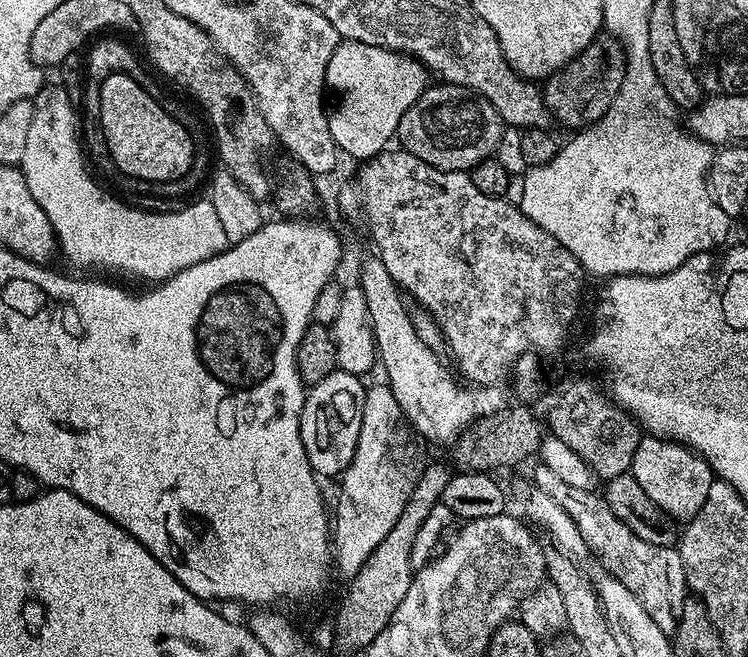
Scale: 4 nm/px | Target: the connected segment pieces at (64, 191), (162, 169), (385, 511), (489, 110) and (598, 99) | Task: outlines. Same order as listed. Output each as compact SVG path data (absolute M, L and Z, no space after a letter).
M45 86L36 93L34 103L34 122L30 122L26 150L22 153L22 162L18 167L24 173L26 186L30 186L34 202L38 202L38 206L46 210L46 218L50 218L59 251L65 252L74 263L105 264L108 268L121 268L124 272L134 272L152 280L148 282L163 282L229 247L226 230L222 230L222 222L211 199L196 200L177 212L143 212L140 208L131 208L130 205L107 196L88 173L90 168L86 163L82 132L78 127L78 108L76 104L76 108L72 105L71 94L64 88Z
M124 73L110 74L108 78L100 84L100 96L101 102L101 128L105 132L106 142L109 146L109 153L112 155L113 161L116 163L117 170L120 174L130 176L133 181L135 180L149 180L154 183L162 183L164 181L182 180L188 171L191 170L192 159L194 157L194 145L192 140L192 134L184 128L183 123L177 117L173 116L171 111L167 107L165 109L158 101L155 100L156 96L151 92L147 92L134 80L132 77L128 77Z
M380 382L365 391L362 427L351 465L341 473L338 516L332 530L332 558L343 581L357 576L362 562L386 538L402 514L422 471L422 461L392 388Z
M443 82L437 85L437 88L425 87L424 93L414 102L414 106L410 106L406 114L402 114L402 122L396 131L398 141L400 140L399 147L414 154L414 158L422 158L422 162L440 168L443 172L471 173L482 161L495 157L506 125L498 110L494 110L494 106L486 102L486 98L482 98L472 89Z
M601 34L575 60L549 76L542 84L544 107L549 117L564 128L587 130L610 110L626 74L626 54L615 37Z

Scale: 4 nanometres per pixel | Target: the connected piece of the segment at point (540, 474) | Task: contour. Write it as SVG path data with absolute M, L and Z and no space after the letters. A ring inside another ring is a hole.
M537 463L532 472L535 491L546 494L562 506L582 534L585 549L600 559L600 564L607 575L613 576L626 590L638 598L642 610L654 618L658 630L669 634L675 633L680 624L680 615L688 592L688 583L682 570L682 558L675 547L654 546L654 542L642 542L610 506L606 506L603 495L596 492L578 490L567 482L562 482L546 464Z

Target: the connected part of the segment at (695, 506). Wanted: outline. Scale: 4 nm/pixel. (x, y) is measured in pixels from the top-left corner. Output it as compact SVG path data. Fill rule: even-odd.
M651 434L641 435L630 471L650 502L676 522L692 520L694 514L702 510L702 502L706 502L706 493L710 491L714 479L711 466L698 453L674 440L663 440Z

